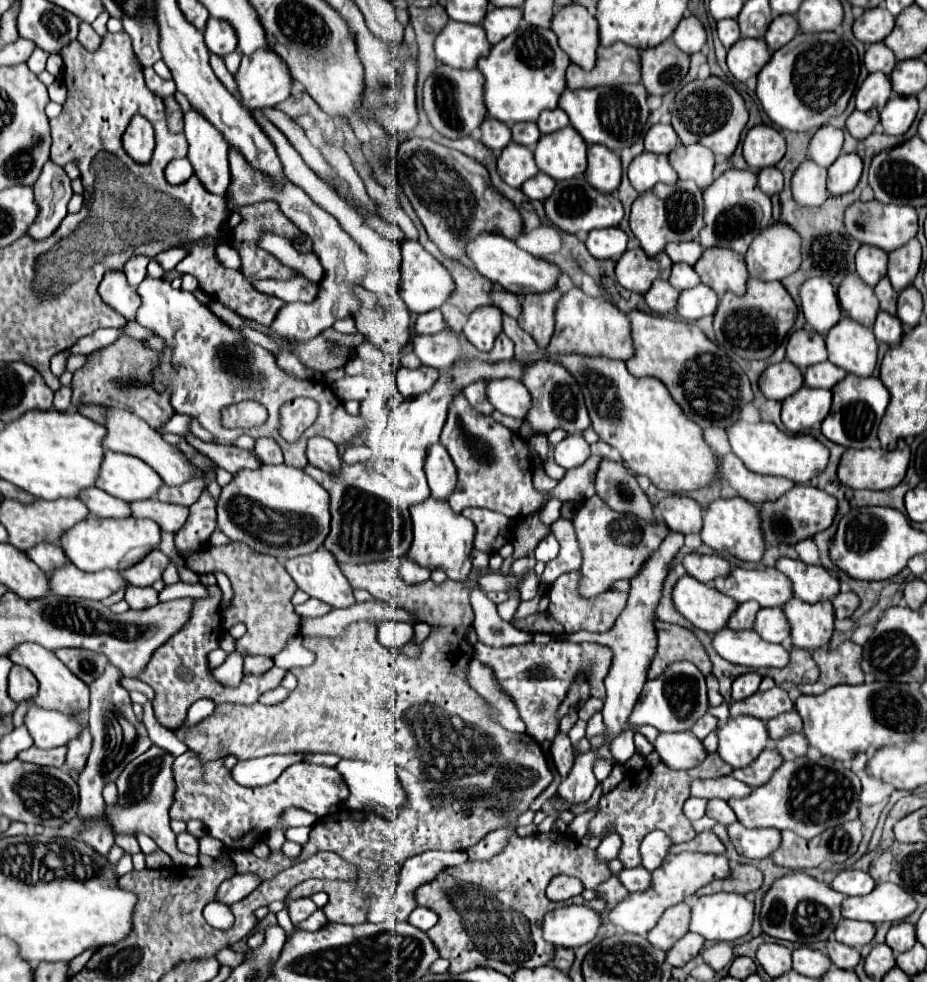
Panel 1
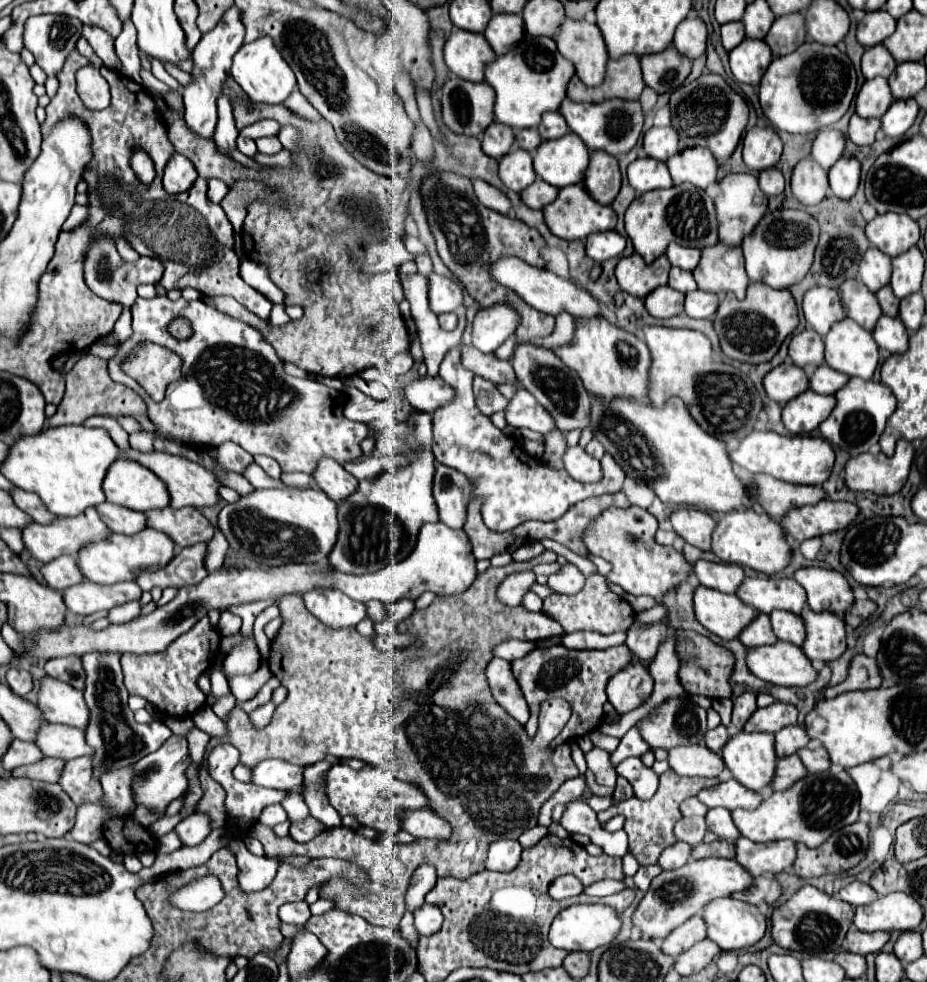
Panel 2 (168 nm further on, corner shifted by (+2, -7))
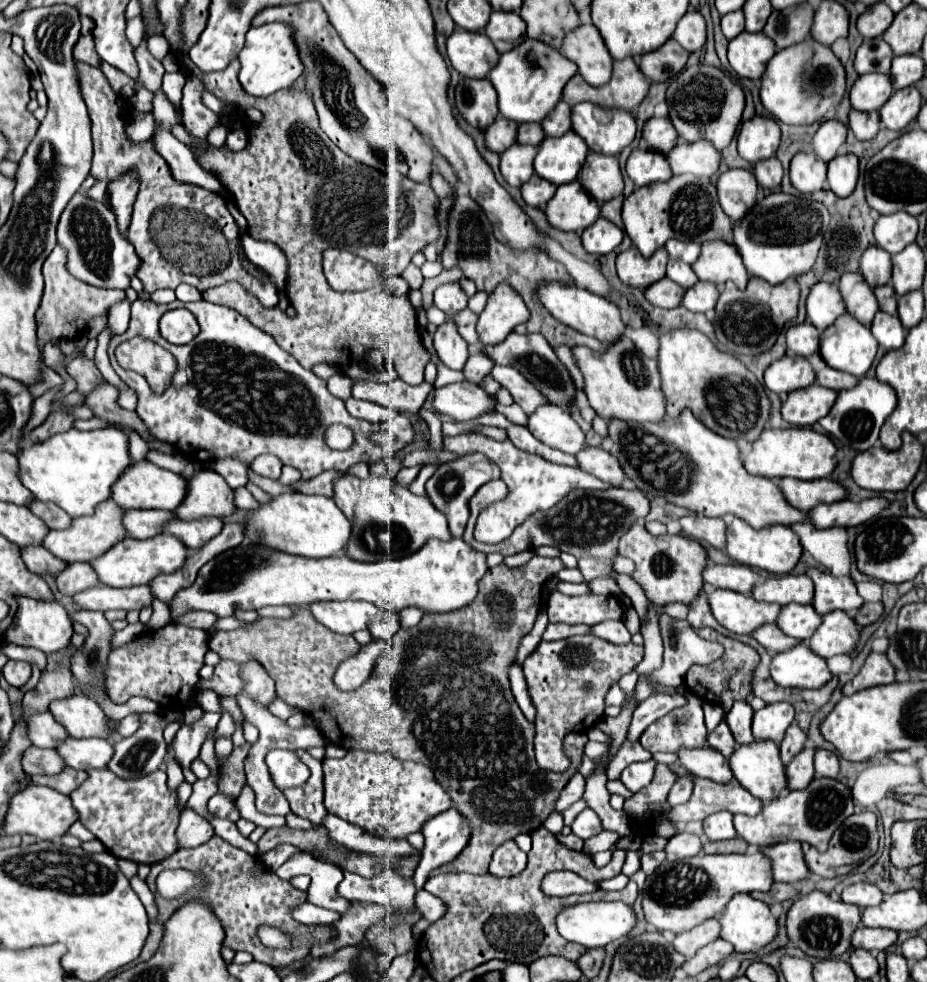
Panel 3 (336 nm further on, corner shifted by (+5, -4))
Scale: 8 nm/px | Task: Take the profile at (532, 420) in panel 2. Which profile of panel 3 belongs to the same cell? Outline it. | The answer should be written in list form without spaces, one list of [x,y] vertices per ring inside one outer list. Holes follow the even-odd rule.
[[[542,404],[528,416],[528,430],[544,444],[566,454],[576,454],[584,448],[584,432],[574,422],[568,410],[552,404]]]

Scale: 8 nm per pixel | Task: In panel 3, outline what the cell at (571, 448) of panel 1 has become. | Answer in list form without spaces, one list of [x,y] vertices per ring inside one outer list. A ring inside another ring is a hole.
[[[584,448],[576,454],[576,460],[578,460],[580,470],[584,470],[604,482],[610,482],[614,486],[618,486],[624,478],[624,472],[622,472],[620,464],[616,464],[616,458],[602,448]]]

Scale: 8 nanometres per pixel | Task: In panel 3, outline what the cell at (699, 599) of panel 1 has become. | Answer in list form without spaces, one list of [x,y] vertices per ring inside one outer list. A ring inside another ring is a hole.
[[[732,590],[710,592],[708,604],[718,624],[732,634],[750,634],[760,624],[776,622],[776,616],[780,612],[778,604],[758,602],[752,596],[744,596]]]

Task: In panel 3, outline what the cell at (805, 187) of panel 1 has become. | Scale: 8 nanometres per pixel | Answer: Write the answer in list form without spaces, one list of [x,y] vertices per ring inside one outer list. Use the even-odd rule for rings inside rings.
[[[798,152],[790,162],[790,182],[802,194],[812,194],[824,188],[826,166],[812,152]]]

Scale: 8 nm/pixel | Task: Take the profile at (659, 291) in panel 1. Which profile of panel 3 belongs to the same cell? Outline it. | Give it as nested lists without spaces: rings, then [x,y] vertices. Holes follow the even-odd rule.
[[[662,278],[656,284],[648,286],[644,290],[644,296],[650,304],[658,306],[658,308],[676,308],[682,302],[684,296],[684,288],[680,288],[676,282]]]

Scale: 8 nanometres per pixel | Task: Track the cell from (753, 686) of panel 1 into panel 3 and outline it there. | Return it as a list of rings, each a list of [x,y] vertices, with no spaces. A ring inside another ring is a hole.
[[[746,700],[734,702],[734,706],[726,714],[726,722],[728,722],[728,726],[730,726],[730,730],[732,730],[738,744],[748,744],[748,742],[754,740],[752,730],[750,730],[752,714],[754,714],[754,710]]]

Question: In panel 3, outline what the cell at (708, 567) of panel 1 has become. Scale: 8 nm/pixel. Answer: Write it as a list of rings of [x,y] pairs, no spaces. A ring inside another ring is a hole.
[[[708,564],[704,568],[704,582],[714,588],[726,588],[740,594],[750,594],[760,576],[742,564]]]

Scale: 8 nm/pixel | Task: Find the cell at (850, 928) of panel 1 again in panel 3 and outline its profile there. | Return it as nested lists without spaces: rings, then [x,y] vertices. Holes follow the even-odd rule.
[[[858,926],[854,936],[852,936],[852,948],[862,948],[868,952],[880,952],[880,950],[888,950],[896,942],[896,938],[898,938],[896,930]]]

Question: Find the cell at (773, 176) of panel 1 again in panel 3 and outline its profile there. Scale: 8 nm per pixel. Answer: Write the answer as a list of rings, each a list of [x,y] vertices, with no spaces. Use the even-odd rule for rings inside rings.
[[[778,158],[760,160],[760,164],[754,166],[754,176],[756,176],[756,180],[762,188],[768,188],[768,190],[780,188],[780,182],[782,182],[782,164],[780,164],[780,160]]]

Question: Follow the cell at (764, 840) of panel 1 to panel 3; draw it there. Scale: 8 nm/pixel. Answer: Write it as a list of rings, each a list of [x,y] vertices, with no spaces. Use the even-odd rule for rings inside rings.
[[[788,840],[788,842],[778,842],[772,846],[762,846],[758,850],[772,860],[774,882],[794,884],[794,882],[810,876],[806,864],[804,864],[800,842]]]

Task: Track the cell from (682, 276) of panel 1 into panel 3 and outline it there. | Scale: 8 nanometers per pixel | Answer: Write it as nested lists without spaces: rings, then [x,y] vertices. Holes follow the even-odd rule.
[[[670,260],[670,262],[668,262],[666,276],[668,276],[670,280],[674,280],[676,284],[680,284],[682,288],[692,288],[692,286],[698,282],[698,276],[694,274],[694,270],[692,270],[688,264],[680,264],[680,262],[676,262],[676,260]]]

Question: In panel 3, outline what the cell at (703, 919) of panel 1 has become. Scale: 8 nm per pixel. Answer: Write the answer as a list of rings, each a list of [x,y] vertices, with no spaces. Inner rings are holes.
[[[750,894],[732,896],[718,922],[722,926],[720,938],[728,940],[736,952],[758,952],[778,932],[768,904],[754,900]]]

